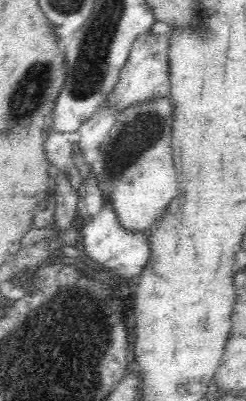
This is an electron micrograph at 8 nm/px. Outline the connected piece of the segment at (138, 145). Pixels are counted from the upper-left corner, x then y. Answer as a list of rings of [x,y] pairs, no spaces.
[[[168,96],[137,106],[129,106],[127,110],[123,110],[116,116],[115,124],[98,148],[96,159],[90,164],[89,178],[93,178],[92,180],[97,182],[103,205],[104,202],[110,202],[115,211],[118,226],[127,232],[140,232],[143,236],[148,237],[151,230],[157,226],[157,222],[163,218],[171,200],[177,196],[176,169],[170,143],[171,125],[172,106],[170,106]]]

